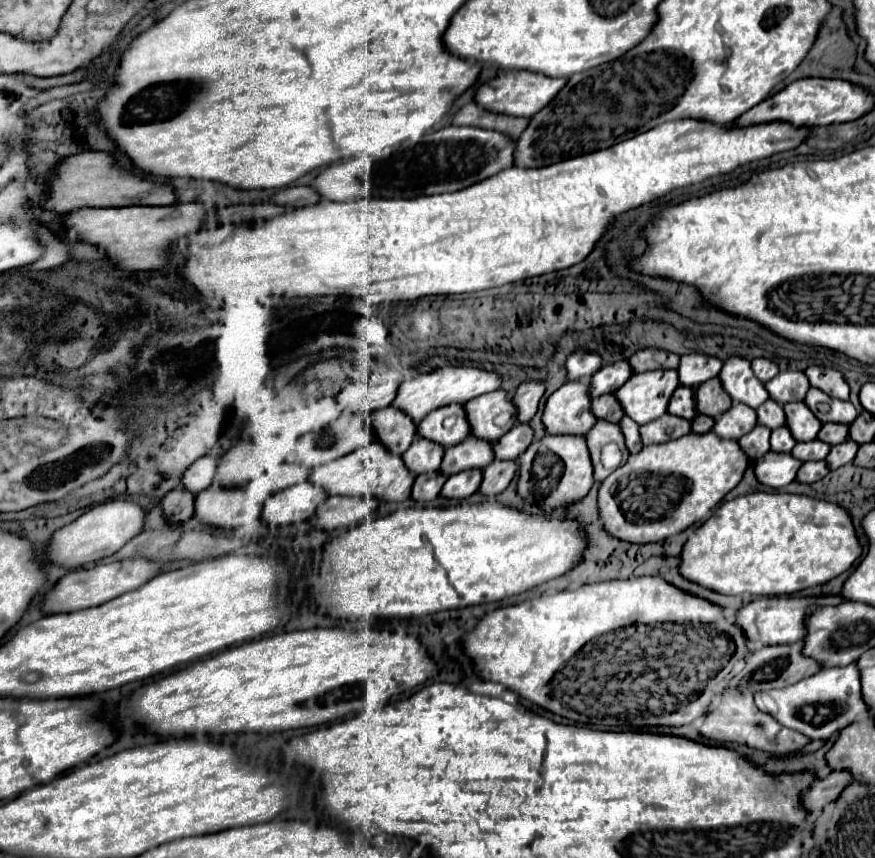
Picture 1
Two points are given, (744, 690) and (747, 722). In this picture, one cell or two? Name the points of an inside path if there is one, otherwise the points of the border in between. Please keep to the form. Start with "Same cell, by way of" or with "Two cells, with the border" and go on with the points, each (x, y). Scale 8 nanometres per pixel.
Same cell, by way of (747, 707)

